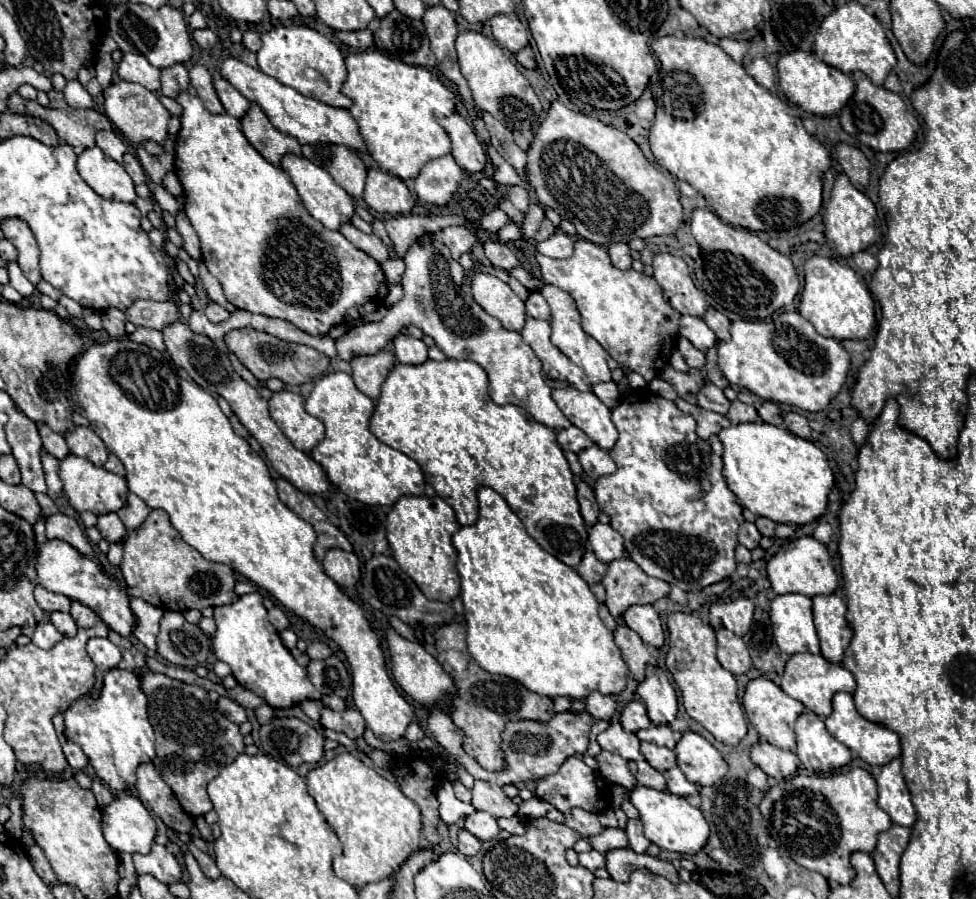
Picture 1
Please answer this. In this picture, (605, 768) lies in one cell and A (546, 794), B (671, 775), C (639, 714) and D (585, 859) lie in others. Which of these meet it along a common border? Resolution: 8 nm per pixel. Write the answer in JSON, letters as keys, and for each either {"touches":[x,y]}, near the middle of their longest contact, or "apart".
{"A":{"touches":[603,777]},"B":"apart","C":"apart","D":"apart"}

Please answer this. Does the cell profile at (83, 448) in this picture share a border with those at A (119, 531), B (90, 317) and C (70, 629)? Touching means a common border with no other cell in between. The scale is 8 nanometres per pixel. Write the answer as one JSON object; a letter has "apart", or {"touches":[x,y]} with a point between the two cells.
{"A":"apart","B":"apart","C":"apart"}

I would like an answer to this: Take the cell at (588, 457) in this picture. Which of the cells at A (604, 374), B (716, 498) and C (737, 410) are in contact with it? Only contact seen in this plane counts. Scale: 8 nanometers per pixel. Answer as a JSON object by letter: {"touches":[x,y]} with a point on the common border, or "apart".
{"A":"apart","B":{"touches":[614,463]},"C":"apart"}

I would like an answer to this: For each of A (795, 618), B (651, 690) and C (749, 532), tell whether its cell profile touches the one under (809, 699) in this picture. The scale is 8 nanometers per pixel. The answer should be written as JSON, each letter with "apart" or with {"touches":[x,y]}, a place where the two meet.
{"A":{"touches":[804,652]},"B":"apart","C":"apart"}

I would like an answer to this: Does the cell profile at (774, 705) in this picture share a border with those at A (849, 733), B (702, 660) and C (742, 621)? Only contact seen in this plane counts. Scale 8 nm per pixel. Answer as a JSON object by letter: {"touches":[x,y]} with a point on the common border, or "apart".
{"A":"apart","B":{"touches":[744,712]},"C":"apart"}

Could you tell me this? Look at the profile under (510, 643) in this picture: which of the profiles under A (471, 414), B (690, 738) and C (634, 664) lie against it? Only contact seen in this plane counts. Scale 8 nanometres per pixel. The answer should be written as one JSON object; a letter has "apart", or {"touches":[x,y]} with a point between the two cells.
{"A":{"touches":[518,519]},"B":"apart","C":{"touches":[620,652]}}

